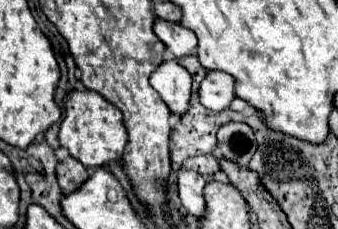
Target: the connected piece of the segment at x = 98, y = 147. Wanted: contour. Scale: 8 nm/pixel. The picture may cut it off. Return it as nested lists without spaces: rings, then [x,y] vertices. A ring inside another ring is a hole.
[[[71,92],[67,96],[67,112],[61,122],[59,142],[87,168],[99,168],[107,162],[121,160],[127,146],[127,130],[123,126],[123,116],[113,104],[109,104],[97,92]]]

